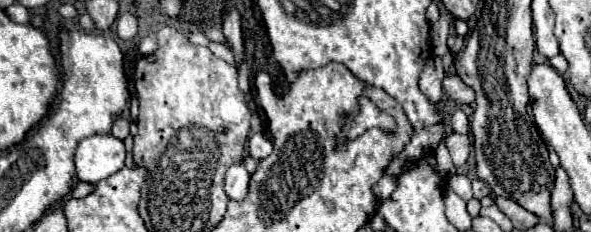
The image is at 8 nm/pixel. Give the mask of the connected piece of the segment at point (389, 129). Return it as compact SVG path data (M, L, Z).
M361 96L359 110L341 116L341 134L337 136L337 144L351 142L359 138L369 128L381 128L387 134L393 134L397 130L397 122L391 114L385 114L379 106L375 106L369 98Z

